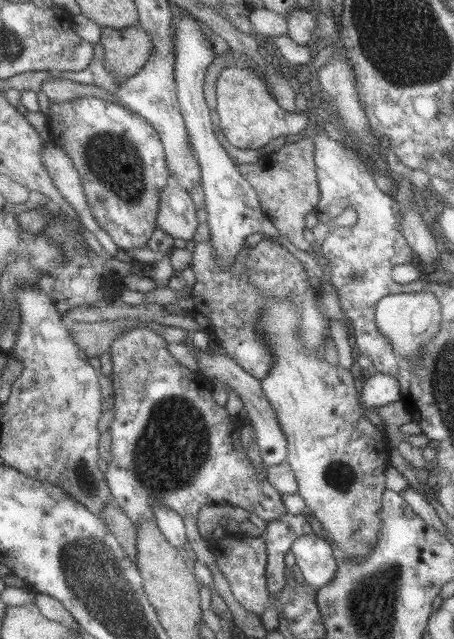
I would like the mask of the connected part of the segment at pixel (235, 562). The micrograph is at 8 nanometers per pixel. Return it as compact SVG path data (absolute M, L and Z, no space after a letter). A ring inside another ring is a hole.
M226 532L222 538L208 541L208 550L215 558L215 564L224 575L234 599L247 612L252 612L260 618L265 605L271 601L266 589L265 566L266 546L261 537L246 537L240 533Z

